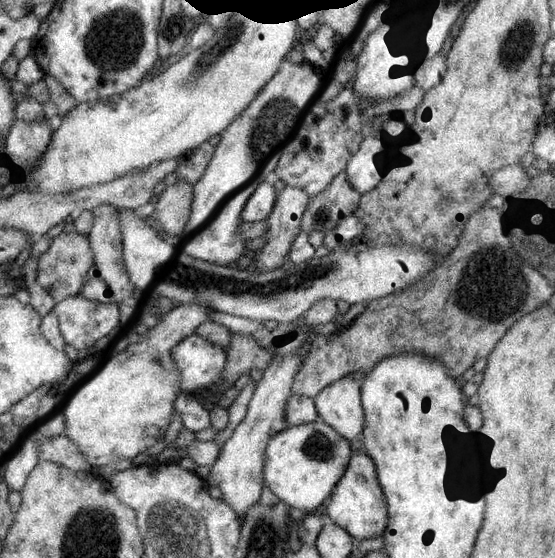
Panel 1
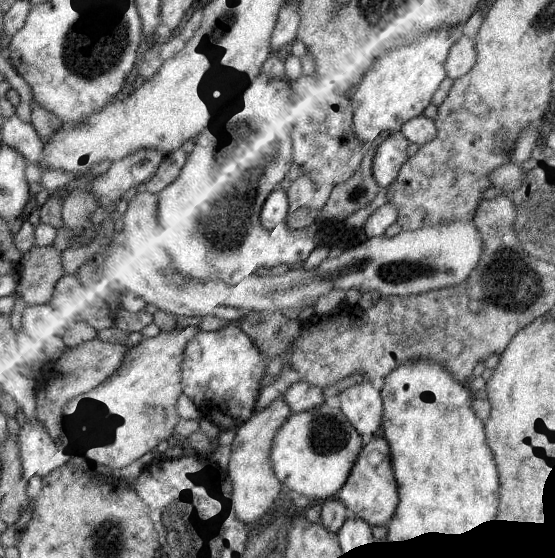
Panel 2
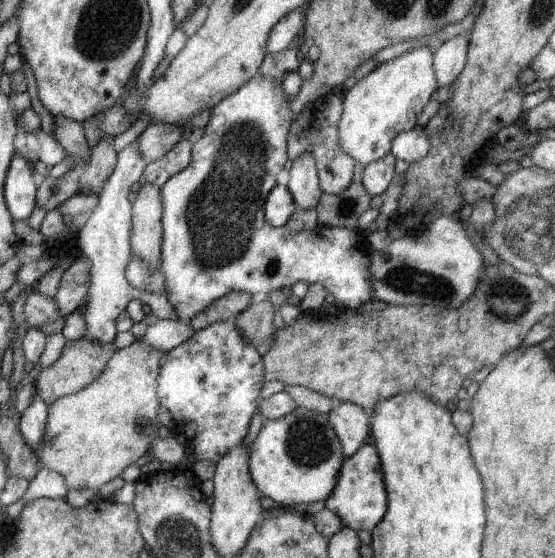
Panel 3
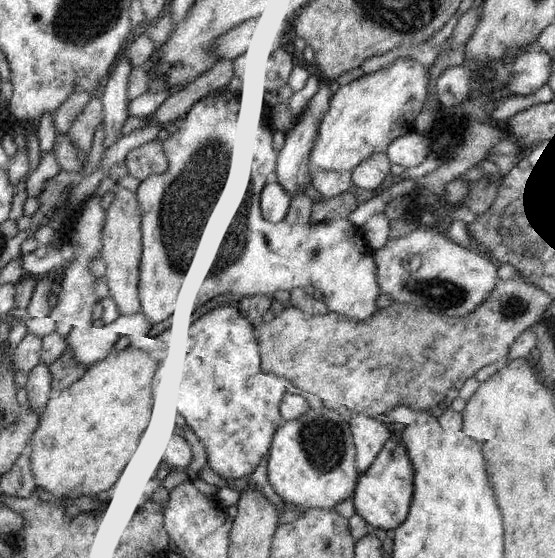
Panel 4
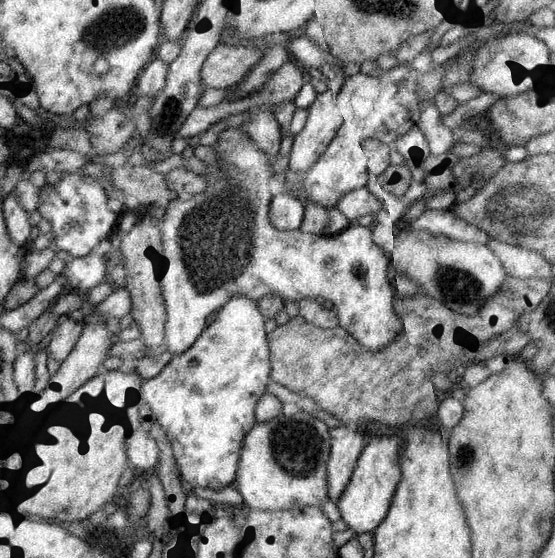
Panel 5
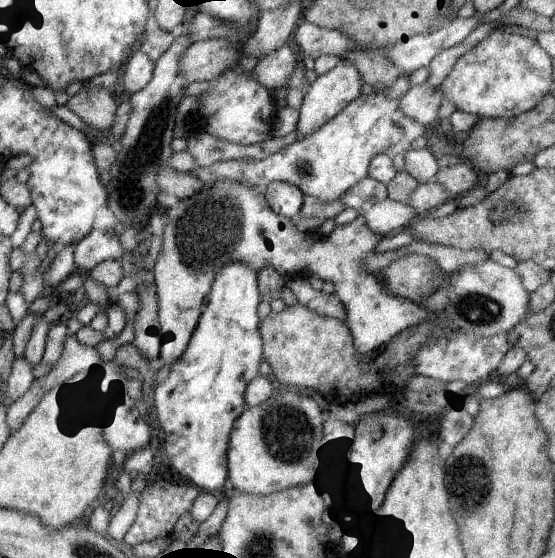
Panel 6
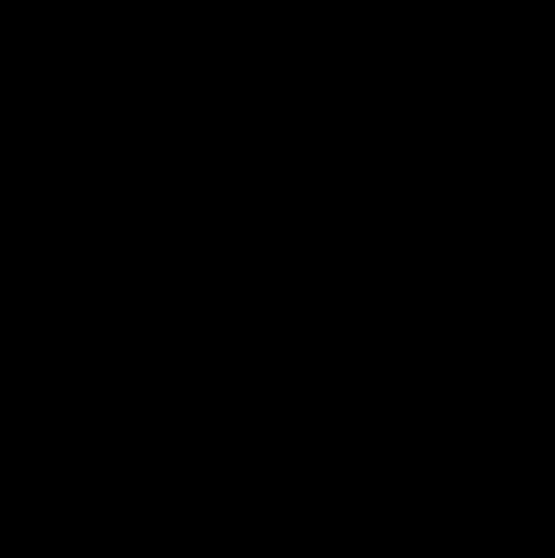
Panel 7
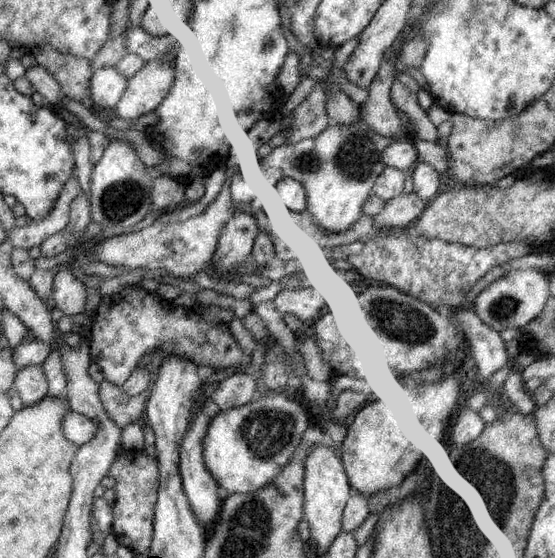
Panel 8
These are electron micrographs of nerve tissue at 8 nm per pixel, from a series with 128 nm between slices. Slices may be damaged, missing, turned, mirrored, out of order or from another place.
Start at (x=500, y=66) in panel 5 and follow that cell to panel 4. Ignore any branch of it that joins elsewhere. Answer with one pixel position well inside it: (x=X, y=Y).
(x=531, y=70)

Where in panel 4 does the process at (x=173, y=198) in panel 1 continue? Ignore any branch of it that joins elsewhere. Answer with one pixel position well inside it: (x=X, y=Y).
(x=121, y=248)

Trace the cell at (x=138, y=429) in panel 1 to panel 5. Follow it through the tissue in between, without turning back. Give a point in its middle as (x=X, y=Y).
(x=72, y=468)

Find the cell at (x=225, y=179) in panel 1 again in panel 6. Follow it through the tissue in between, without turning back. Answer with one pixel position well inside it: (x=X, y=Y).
(x=227, y=223)

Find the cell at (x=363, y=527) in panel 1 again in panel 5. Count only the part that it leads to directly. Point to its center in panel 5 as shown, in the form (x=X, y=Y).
(x=368, y=500)

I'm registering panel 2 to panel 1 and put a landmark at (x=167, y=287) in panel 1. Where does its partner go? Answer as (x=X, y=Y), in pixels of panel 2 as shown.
(x=179, y=298)

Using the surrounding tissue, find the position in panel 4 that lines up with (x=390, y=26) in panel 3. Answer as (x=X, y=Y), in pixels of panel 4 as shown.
(x=384, y=26)

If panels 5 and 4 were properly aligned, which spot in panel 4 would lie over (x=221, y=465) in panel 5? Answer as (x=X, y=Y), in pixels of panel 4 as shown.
(x=242, y=459)

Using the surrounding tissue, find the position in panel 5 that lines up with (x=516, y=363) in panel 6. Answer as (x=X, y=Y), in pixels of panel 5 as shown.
(x=512, y=351)

